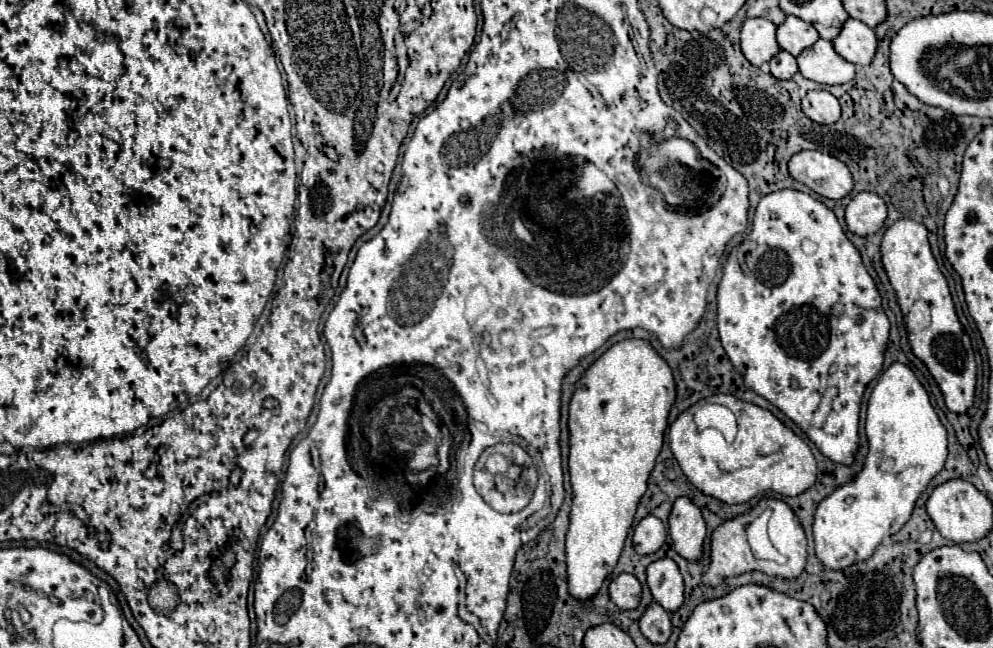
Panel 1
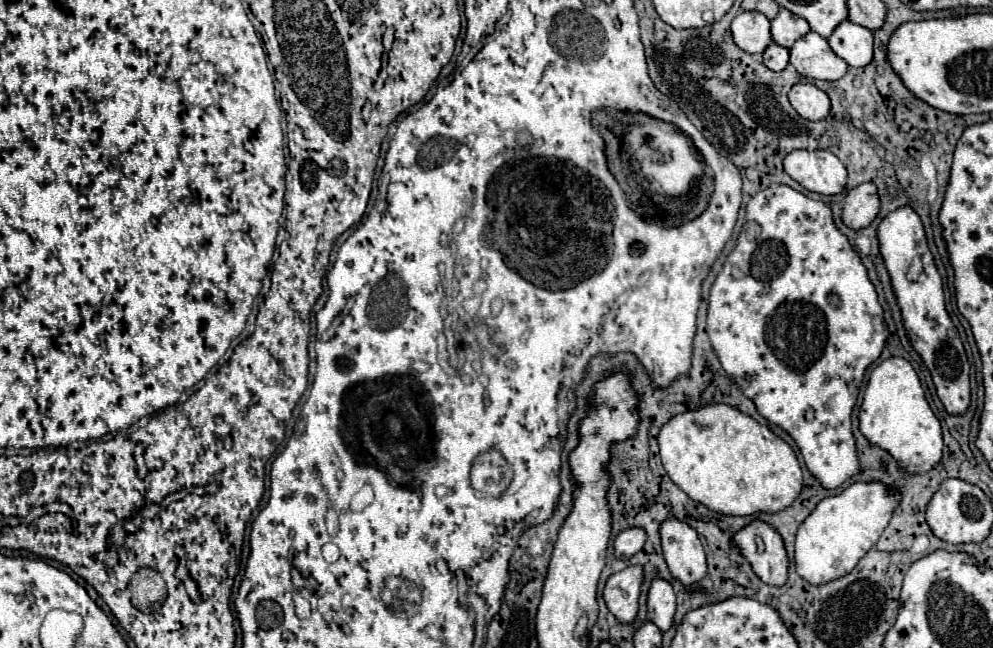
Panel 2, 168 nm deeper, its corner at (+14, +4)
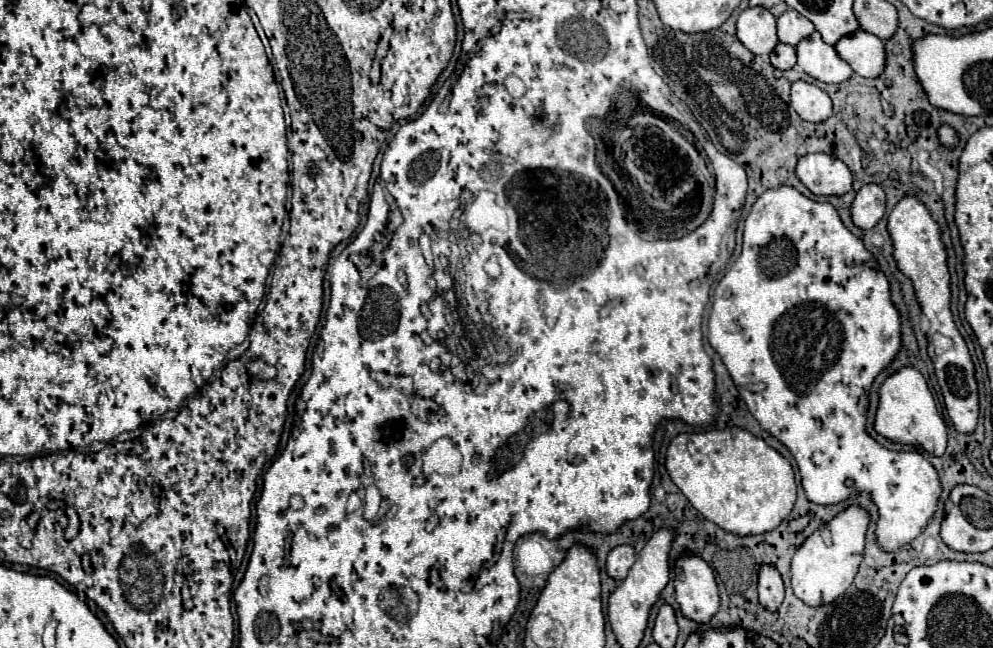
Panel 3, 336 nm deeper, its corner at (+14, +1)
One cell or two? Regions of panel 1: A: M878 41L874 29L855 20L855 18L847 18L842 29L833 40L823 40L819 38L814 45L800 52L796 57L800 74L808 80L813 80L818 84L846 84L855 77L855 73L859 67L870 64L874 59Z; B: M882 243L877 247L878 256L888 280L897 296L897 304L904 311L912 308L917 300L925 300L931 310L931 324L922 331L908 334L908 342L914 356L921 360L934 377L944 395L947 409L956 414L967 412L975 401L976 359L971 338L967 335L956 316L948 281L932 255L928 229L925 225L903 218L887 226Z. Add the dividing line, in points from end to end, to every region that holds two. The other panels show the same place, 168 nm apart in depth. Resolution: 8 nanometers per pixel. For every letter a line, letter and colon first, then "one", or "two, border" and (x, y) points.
A: two, border (831, 41), (833, 49), (838, 54), (858, 67)
B: one

